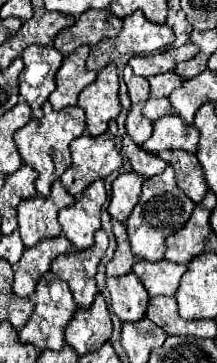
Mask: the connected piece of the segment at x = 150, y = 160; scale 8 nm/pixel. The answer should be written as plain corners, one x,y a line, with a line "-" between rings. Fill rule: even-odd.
124,136
124,140
122,140
122,150
124,150
124,154
128,156
128,160
132,164
132,170
136,174
144,176
144,178
152,178
152,176
160,174
168,166
162,158
158,158
158,154
146,152
138,144
134,144
128,136

